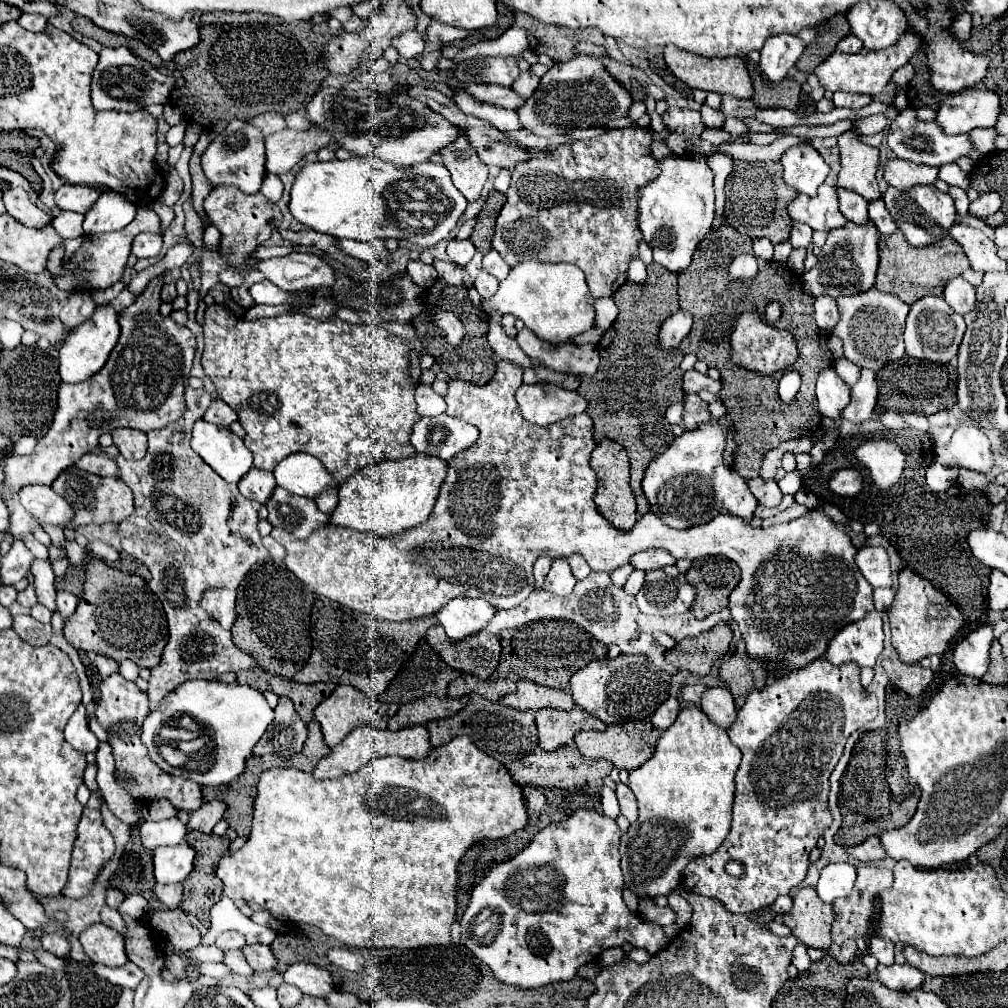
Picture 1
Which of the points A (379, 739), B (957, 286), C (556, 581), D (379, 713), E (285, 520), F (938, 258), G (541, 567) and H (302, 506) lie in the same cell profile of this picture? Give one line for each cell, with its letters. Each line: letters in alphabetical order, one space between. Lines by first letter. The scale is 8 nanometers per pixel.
A
B
C
D
E H
F
G

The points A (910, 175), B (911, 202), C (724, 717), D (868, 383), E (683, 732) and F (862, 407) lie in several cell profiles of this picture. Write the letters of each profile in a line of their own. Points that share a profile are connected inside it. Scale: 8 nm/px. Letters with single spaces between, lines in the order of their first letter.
A
B
C
D F
E

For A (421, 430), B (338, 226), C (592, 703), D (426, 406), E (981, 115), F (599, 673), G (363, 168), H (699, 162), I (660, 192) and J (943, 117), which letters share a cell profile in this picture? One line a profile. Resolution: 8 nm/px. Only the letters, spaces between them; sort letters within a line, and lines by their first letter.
A
B G
C F
D
E J
H I

